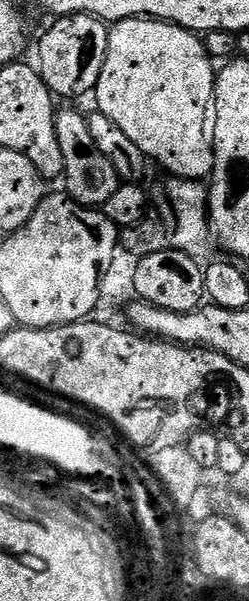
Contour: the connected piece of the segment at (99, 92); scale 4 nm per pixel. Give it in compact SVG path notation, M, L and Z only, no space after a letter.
M124 18L107 35L105 68L93 91L98 113L109 116L152 163L164 166L176 178L206 179L211 172L213 146L209 141L209 107L215 96L216 67L198 33L145 18Z

